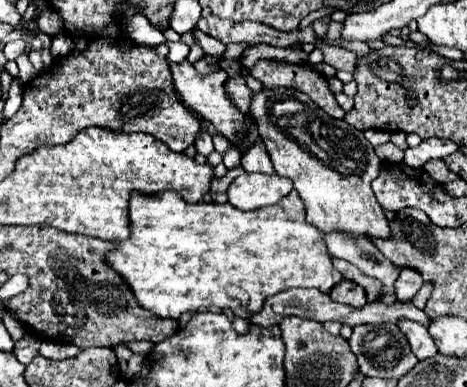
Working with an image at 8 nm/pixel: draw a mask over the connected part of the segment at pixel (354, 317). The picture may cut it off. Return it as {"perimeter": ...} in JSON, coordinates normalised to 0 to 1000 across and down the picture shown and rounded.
{"perimeter":[[[621,744],[621,749],[604,749],[587,765],[578,765],[561,801],[540,811],[531,822],[531,832],[540,837],[557,837],[557,842],[587,842],[587,837],[600,837],[600,827],[608,817],[642,817],[642,822],[660,822],[660,827],[681,827],[681,832],[702,832],[702,827],[724,827],[732,837],[745,837],[745,842],[771,842],[771,837],[814,837],[814,832],[848,832],[852,822],[874,822],[874,827],[887,827],[904,842],[916,842],[921,822],[895,801],[882,780],[844,780],[844,786],[831,786],[822,791],[818,780],[788,780],[784,791],[771,791],[771,796],[758,796],[758,791],[745,791],[745,786],[724,786],[707,770],[707,760],[690,755],[690,749],[664,749],[664,744]]]}

